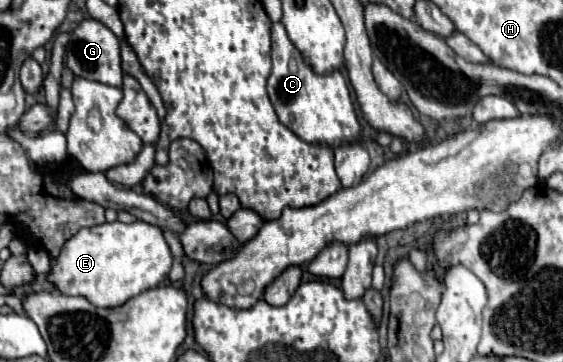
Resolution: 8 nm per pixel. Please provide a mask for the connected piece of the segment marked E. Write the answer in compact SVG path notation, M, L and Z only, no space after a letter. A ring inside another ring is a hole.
M136 220L132 224L104 222L100 226L82 228L72 236L58 260L52 260L50 282L68 296L86 296L94 306L110 308L124 304L144 290L156 288L172 268L172 252L158 226Z

